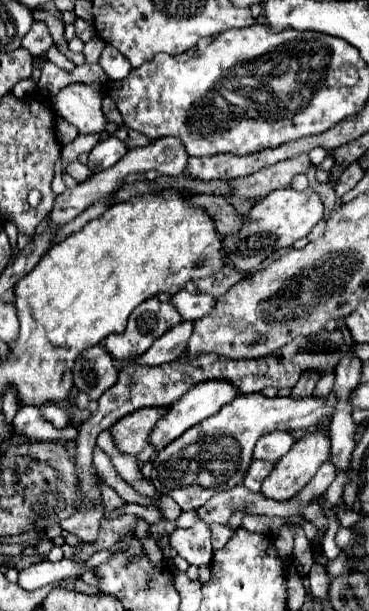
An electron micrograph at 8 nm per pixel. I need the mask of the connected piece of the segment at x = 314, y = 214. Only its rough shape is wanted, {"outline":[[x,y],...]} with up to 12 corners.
{"outline":[[311,188],[273,190],[239,236],[225,236],[237,270],[253,272],[323,220]]}

